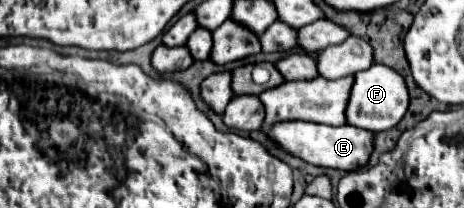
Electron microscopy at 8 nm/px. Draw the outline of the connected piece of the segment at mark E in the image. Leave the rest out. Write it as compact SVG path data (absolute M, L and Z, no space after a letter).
M285 121L271 127L269 137L277 141L285 151L289 151L295 157L301 157L311 165L355 171L369 163L369 157L373 153L375 133L371 133L369 129L355 129L353 125L331 127L331 125L319 125L319 123L307 123L307 121Z

